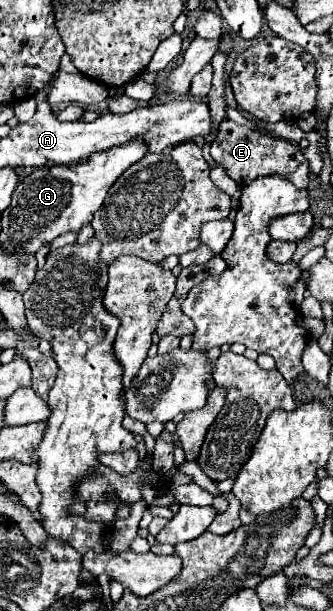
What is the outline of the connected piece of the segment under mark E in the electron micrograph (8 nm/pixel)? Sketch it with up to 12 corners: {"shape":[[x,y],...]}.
{"shape":[[221,121],[211,157],[239,185],[309,183],[299,145]]}

